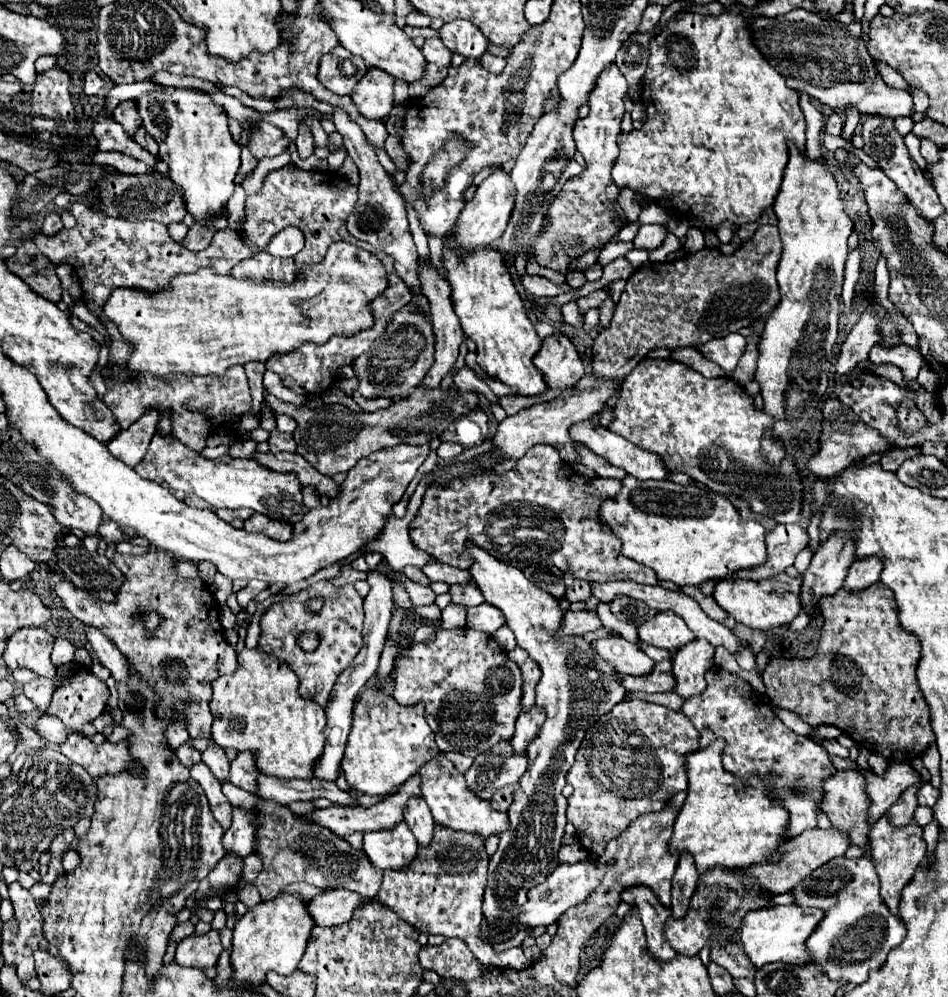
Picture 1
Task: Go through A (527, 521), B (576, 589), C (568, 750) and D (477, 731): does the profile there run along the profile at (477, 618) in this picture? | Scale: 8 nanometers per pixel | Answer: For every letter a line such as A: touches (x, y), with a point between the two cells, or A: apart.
A: apart
B: apart
C: touches (498, 610)
D: touches (478, 630)

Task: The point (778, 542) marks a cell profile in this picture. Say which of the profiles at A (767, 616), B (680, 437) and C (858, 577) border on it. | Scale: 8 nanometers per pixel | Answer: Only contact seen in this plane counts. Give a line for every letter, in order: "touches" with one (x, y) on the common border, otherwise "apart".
A: touches (755, 579)
B: touches (787, 523)
C: apart

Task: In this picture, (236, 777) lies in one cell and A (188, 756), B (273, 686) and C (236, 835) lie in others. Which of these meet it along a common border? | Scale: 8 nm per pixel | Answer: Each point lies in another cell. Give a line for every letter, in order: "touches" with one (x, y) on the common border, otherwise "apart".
A: apart
B: touches (252, 756)
C: apart

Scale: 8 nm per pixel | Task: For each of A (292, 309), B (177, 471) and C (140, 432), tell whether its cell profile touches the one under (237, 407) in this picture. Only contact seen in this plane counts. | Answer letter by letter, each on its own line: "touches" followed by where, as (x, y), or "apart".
A: touches (186, 374)
B: touches (186, 444)
C: touches (143, 415)

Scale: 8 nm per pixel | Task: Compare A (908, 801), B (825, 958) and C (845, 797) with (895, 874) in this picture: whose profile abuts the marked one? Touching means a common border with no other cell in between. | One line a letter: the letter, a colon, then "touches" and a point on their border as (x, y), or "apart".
A: touches (896, 827)
B: touches (878, 887)
C: touches (869, 836)

